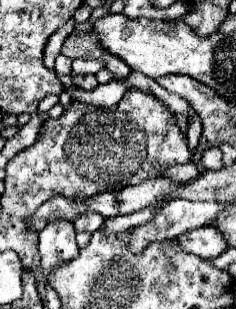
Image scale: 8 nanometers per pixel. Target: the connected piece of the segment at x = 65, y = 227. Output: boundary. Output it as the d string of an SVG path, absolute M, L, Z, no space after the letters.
M50 222L44 230L40 230L40 256L46 276L60 260L72 260L76 254L78 244L72 222Z

